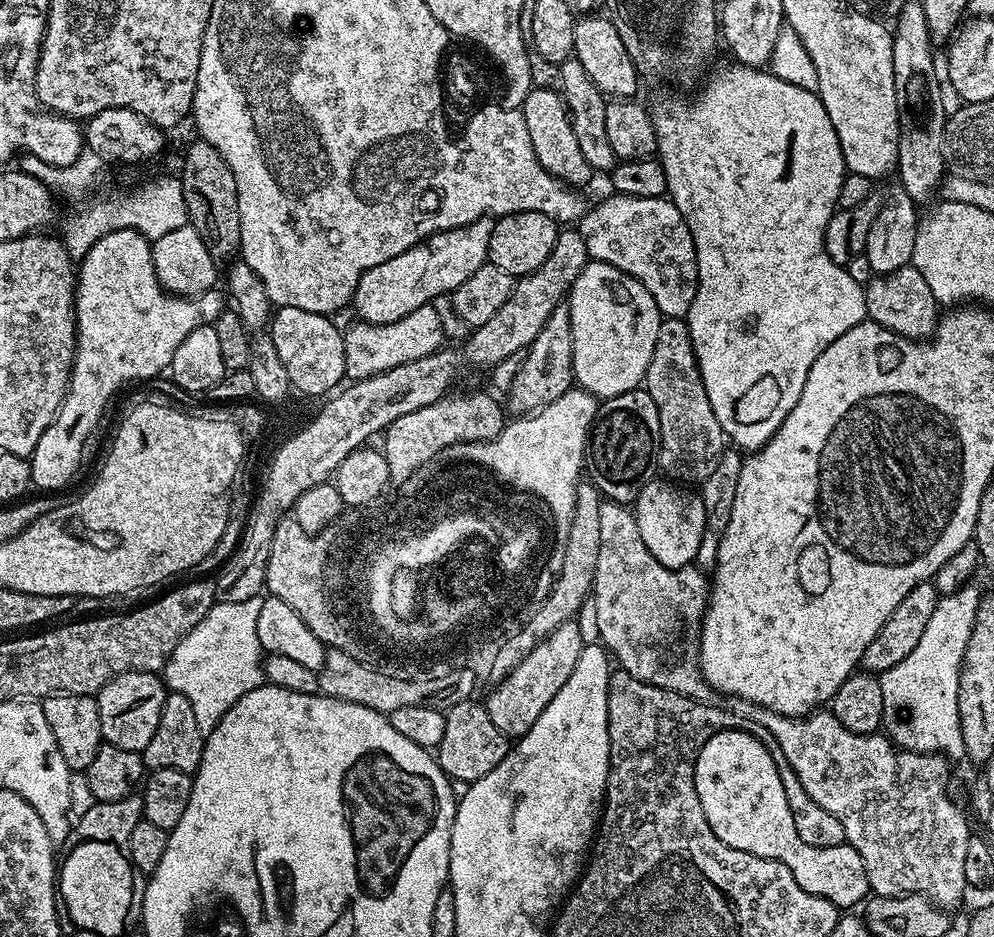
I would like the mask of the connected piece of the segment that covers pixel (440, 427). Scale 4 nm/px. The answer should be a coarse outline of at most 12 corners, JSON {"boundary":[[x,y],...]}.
{"boundary":[[449,394],[382,433],[388,479],[437,448],[498,438],[506,408]]}

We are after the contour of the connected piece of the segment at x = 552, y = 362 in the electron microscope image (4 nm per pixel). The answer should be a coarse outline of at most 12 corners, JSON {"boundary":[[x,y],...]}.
{"boundary":[[561,302],[506,389],[531,414],[574,384],[574,334]]}

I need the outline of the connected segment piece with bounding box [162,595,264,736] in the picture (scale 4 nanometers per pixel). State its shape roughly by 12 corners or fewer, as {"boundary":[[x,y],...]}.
{"boundary":[[263,600],[213,604],[165,687],[212,732],[264,682]]}

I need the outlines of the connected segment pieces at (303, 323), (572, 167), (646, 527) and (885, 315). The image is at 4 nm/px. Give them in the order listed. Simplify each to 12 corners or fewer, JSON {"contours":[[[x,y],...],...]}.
{"contours":[[[276,308],[270,335],[293,389],[327,397],[345,379],[344,332]],[[559,91],[522,111],[544,169],[577,190],[594,179]],[[654,478],[634,501],[646,550],[687,568],[706,530],[699,494]],[[914,267],[865,285],[867,317],[907,340],[936,331],[938,305]]]}

